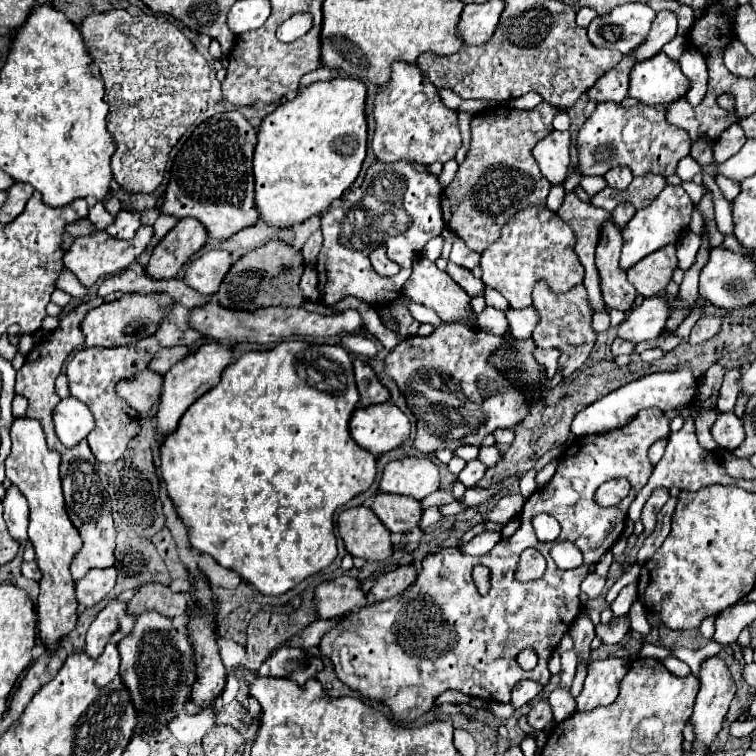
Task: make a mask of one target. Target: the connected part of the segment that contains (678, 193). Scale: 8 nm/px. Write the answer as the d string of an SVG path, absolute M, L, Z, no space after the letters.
M668 184L658 198L648 206L642 208L634 214L634 218L628 222L628 226L622 230L624 236L624 246L622 246L622 256L620 256L620 268L628 270L632 268L636 262L640 262L644 256L668 246L668 244L676 244L678 238L688 230L690 220L692 220L692 210L694 210L694 202L690 200L690 196L684 192L682 186L672 186Z

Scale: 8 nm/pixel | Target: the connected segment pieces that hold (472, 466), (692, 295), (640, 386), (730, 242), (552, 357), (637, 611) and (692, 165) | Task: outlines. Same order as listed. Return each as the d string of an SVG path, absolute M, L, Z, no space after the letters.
M472 460L472 462L468 462L466 464L466 468L458 474L458 478L460 478L460 482L464 484L464 486L476 486L480 480L482 480L482 476L486 474L486 470L488 470L488 466L486 464L482 464L480 460Z
M702 236L702 248L698 250L698 256L696 256L696 262L690 270L686 270L684 274L684 282L680 284L680 294L678 294L678 300L672 308L672 316L668 318L668 324L666 324L666 330L668 332L674 332L682 322L684 318L688 316L692 304L696 302L696 298L700 296L698 294L698 276L700 276L700 270L702 266L708 262L708 252L710 252L710 246L706 242L706 236Z
M674 370L674 372L656 372L648 374L640 380L634 380L614 392L610 392L606 398L600 398L598 402L590 404L586 410L578 412L574 422L572 422L572 434L574 436L588 436L588 434L598 434L598 432L610 432L616 428L626 426L636 414L644 408L660 408L660 410L674 410L680 406L690 404L698 396L698 380L690 370Z
M734 235L724 236L723 247L732 252L738 253L740 251L741 254L746 254L751 256L753 250L745 249L741 244L739 244L738 240Z
M534 350L534 358L538 364L544 364L548 368L548 378L554 378L556 372L556 360L558 360L558 352L556 350Z
M636 600L630 608L630 624L632 624L632 628L636 628L636 632L640 632L644 636L650 634L650 630L652 630L652 626L646 620L646 612L648 610L644 608L644 604L640 600Z
M686 156L686 158L678 164L676 174L678 174L682 180L692 180L692 176L694 176L698 170L700 170L698 162L696 162L692 156Z

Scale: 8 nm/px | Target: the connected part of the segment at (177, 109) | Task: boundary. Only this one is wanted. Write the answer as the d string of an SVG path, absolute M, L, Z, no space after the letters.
M136 6L88 16L80 24L80 34L106 84L106 102L110 104L108 130L118 144L118 150L112 156L114 180L130 194L150 194L164 180L170 150L208 106L210 66L172 22L168 22L164 16L144 14Z

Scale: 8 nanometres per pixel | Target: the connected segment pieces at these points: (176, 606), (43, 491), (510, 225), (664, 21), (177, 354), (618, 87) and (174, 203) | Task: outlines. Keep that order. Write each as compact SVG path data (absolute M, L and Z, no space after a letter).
M144 584L128 602L128 612L138 616L146 610L156 610L166 618L174 618L186 610L186 598L180 592L172 592L168 586Z
M16 418L10 430L12 454L6 458L6 476L22 490L30 504L30 526L28 538L36 550L36 562L42 570L40 596L38 596L38 616L40 616L40 642L48 652L56 652L60 640L74 630L78 620L78 600L74 594L74 578L70 574L70 564L78 550L82 548L82 538L74 524L70 522L60 484L60 454L46 446L46 436L38 420Z
M528 206L514 214L502 228L498 242L482 252L482 280L488 288L498 290L512 308L528 308L532 304L532 288L538 280L546 280L556 292L568 292L584 280L584 268L574 252L574 232L560 216L546 206Z
M670 10L658 12L658 16L656 16L656 20L652 24L652 30L648 34L650 38L638 50L634 50L632 54L638 56L640 60L658 54L662 50L662 46L676 36L676 30L678 30L678 16L674 12L670 12Z
M174 346L174 348L162 348L152 364L150 364L150 370L158 372L158 374L166 374L176 362L180 362L182 358L186 358L188 354L192 352L192 348L186 348L186 346Z
M626 54L622 56L622 60L608 70L602 78L598 78L598 82L590 88L590 100L596 102L604 102L604 100L612 100L616 104L620 104L628 94L628 82L630 82L630 70L636 66L636 58Z
M238 110L216 114L198 124L172 160L170 182L160 210L176 218L198 218L214 240L226 240L254 226L260 220L254 206L252 172L256 136L256 128Z

